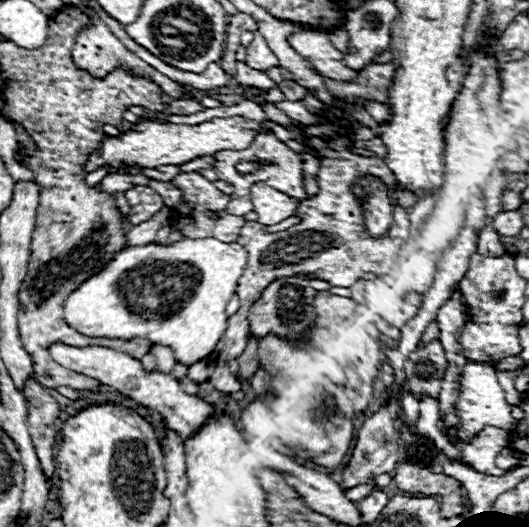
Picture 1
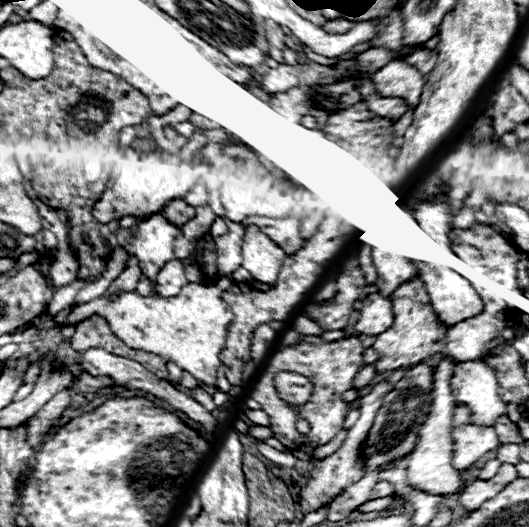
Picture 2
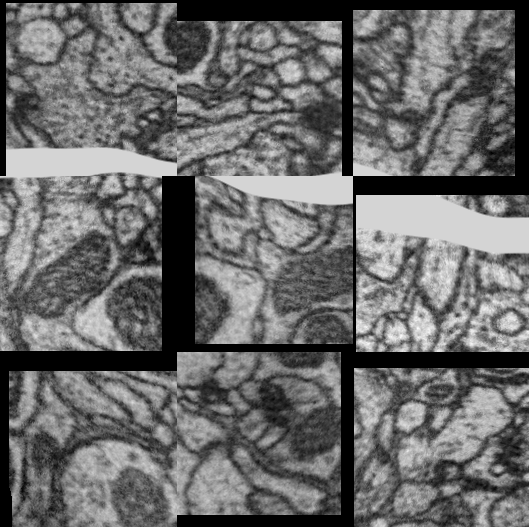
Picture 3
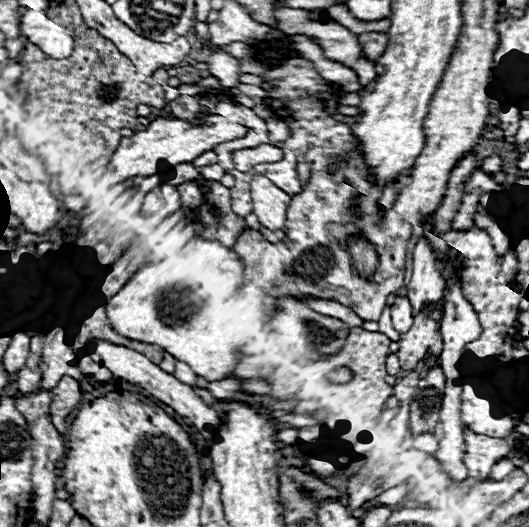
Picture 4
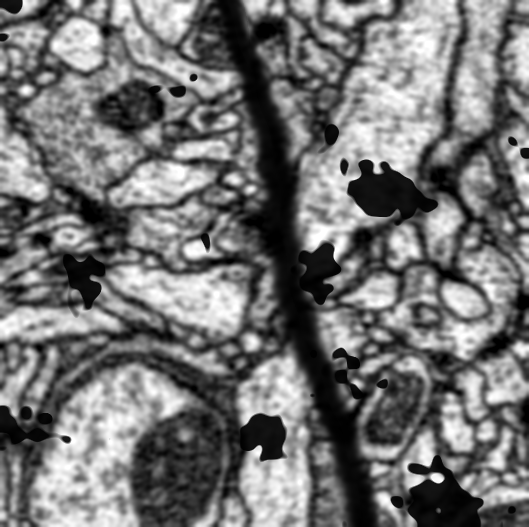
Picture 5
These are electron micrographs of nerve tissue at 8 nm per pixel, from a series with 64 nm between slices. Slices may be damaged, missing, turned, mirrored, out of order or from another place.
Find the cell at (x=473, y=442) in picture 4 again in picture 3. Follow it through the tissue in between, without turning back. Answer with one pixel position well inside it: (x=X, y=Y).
(x=478, y=470)

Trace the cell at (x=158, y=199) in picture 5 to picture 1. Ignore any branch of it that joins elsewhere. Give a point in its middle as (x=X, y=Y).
(x=155, y=143)

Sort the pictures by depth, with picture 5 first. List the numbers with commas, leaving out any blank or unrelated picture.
5, 2, 4, 1, 3

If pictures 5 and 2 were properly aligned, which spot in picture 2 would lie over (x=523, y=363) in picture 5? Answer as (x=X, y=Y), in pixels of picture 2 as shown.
(x=526, y=362)

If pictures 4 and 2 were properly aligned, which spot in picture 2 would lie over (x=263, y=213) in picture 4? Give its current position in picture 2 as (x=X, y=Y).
(x=254, y=266)

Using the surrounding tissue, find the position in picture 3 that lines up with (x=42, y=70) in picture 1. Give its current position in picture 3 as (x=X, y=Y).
(x=65, y=85)

